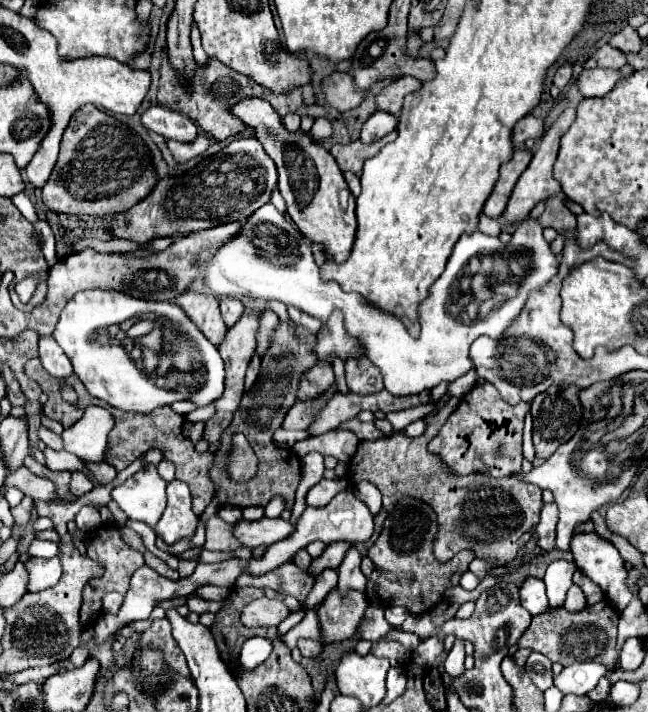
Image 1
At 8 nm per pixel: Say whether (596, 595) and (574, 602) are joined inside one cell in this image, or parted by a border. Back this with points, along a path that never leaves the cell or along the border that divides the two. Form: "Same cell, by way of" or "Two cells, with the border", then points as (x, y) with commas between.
Two cells, with the border (573, 584), (578, 585), (578, 587), (580, 587), (580, 589), (583, 590), (583, 593), (586, 595), (586, 600), (588, 601), (589, 606)

